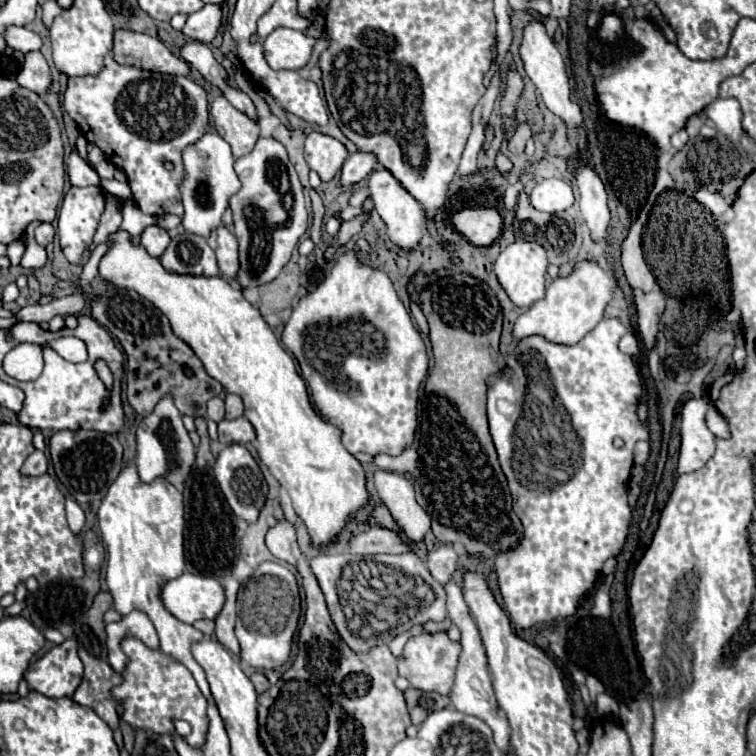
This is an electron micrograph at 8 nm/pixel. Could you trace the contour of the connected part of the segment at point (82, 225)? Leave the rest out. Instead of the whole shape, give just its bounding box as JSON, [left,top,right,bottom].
[58,186,106,265]

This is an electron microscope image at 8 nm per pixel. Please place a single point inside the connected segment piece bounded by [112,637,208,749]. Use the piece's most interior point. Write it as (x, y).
(155, 689)

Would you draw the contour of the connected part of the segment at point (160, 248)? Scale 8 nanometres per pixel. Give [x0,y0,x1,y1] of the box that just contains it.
[140,225,170,257]

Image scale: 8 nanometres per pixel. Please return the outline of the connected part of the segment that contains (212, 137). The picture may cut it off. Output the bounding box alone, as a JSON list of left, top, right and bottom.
[180,131,240,237]

